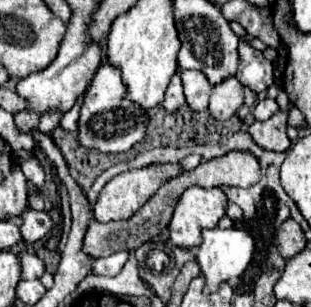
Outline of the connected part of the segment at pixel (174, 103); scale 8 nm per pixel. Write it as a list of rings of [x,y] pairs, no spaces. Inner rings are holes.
[[[176,73],[176,75],[170,79],[170,83],[168,83],[168,89],[166,89],[166,99],[164,99],[162,107],[164,107],[168,113],[174,113],[174,111],[178,111],[184,103],[186,103],[186,99],[184,99],[184,93],[182,93],[180,73]]]

